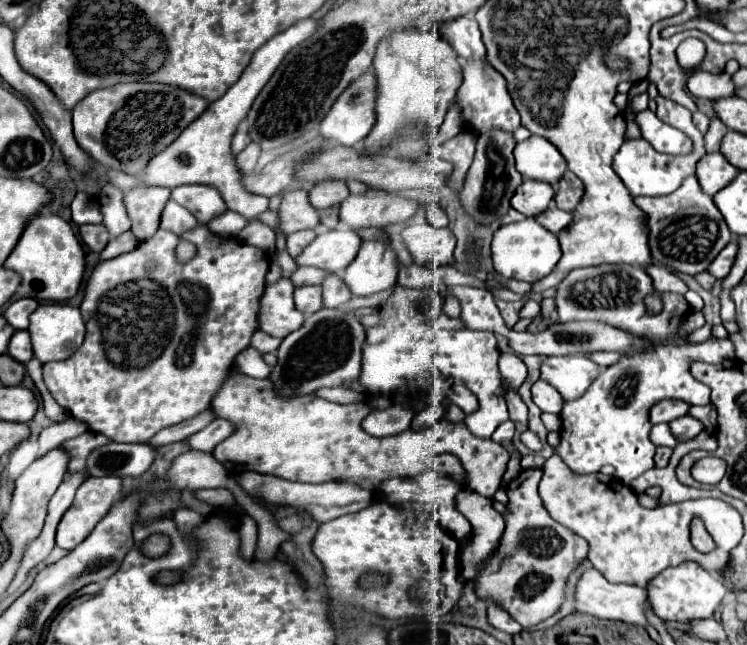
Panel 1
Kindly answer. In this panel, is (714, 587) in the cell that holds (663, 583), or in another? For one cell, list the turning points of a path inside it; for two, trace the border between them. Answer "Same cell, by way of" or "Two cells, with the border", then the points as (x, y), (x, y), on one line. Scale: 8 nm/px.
Same cell, by way of (681, 594)

